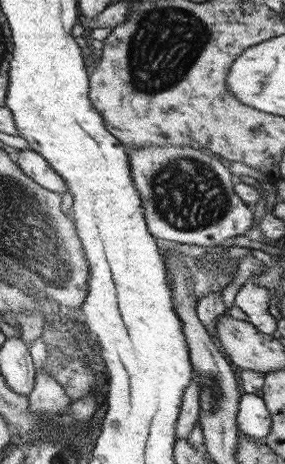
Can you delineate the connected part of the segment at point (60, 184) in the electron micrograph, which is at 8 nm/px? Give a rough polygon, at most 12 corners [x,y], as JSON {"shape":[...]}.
{"shape":[[37,150],[18,151],[25,173],[57,193],[71,193],[68,181]]}

